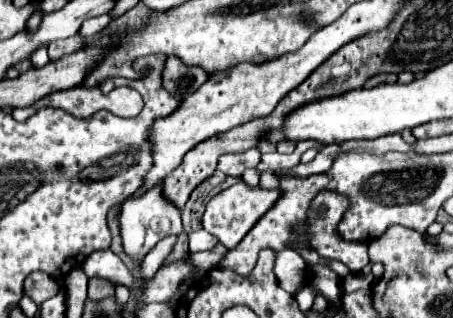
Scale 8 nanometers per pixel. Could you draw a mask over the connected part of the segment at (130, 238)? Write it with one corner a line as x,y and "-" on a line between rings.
162,182
144,190
142,194
128,198
122,204
122,216
120,216
120,228
122,228
122,242
126,254
134,262
142,262
144,256
156,246
158,240
170,236
170,234
180,234
182,232
182,222
180,222
180,210
164,198
162,192

